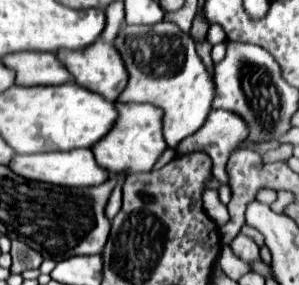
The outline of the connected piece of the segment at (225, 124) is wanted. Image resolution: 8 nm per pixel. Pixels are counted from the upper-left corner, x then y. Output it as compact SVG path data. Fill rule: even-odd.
M210 111L204 125L192 133L190 137L186 137L184 141L180 141L180 145L176 147L176 157L188 155L192 151L204 151L206 155L210 155L218 179L222 185L226 185L226 171L224 165L230 157L230 153L248 137L248 127L244 125L244 121L240 121L240 117L236 117L234 113L228 111Z

